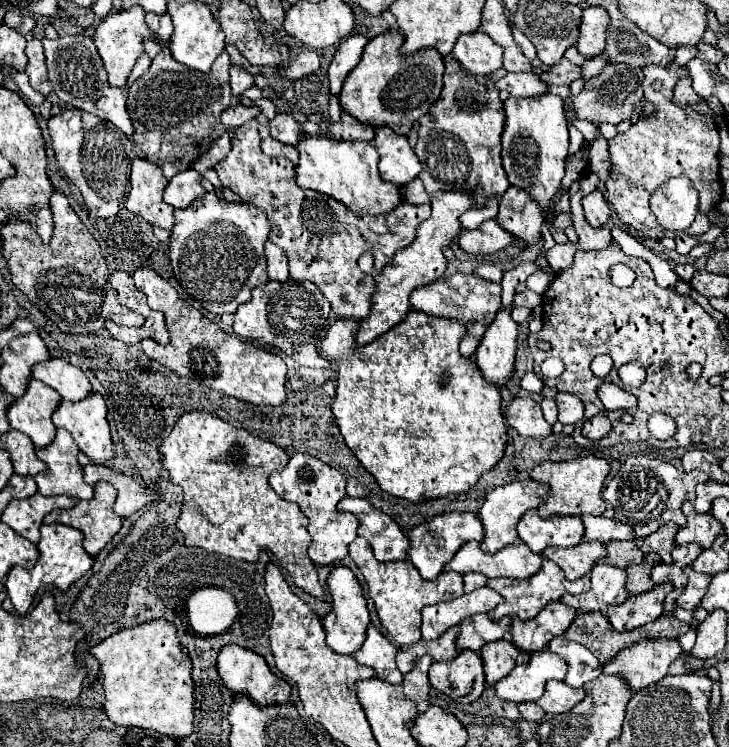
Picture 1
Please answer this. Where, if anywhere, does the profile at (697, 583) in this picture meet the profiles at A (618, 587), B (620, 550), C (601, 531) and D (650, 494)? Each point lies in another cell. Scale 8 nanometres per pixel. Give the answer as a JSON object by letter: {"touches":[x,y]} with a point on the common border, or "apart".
{"A":"apart","B":"apart","C":"apart","D":"apart"}

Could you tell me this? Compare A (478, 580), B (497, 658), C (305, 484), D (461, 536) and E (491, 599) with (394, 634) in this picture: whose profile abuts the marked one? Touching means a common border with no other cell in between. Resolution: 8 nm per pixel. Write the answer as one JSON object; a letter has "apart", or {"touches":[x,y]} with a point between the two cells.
{"A":{"touches":[462,583]},"B":"apart","C":{"touches":[350,544]},"D":{"touches":[420,574]},"E":{"touches":[434,604]}}

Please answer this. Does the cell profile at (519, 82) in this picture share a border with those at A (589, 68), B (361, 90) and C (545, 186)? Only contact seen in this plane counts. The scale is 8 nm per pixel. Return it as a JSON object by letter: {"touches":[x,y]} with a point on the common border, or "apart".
{"A":"apart","B":"apart","C":{"touches":[527,97]}}

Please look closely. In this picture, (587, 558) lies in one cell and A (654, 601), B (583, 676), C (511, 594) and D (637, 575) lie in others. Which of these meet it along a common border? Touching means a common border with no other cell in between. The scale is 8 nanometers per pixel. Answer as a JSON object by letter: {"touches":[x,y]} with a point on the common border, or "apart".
{"A":"apart","B":"apart","C":{"touches":[563,571]},"D":"apart"}

